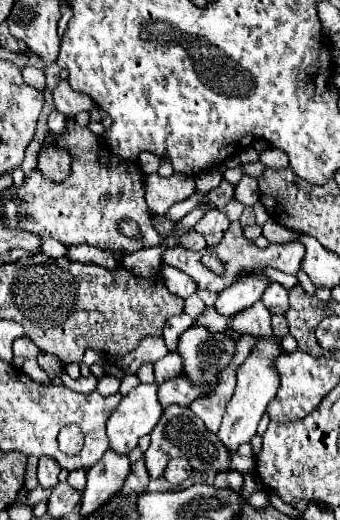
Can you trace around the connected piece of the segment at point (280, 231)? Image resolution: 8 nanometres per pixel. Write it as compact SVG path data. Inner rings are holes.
M268 219L266 225L262 227L262 235L270 241L270 243L288 243L288 241L296 241L300 237L300 233L296 231L290 231L282 225L278 225L276 221Z

